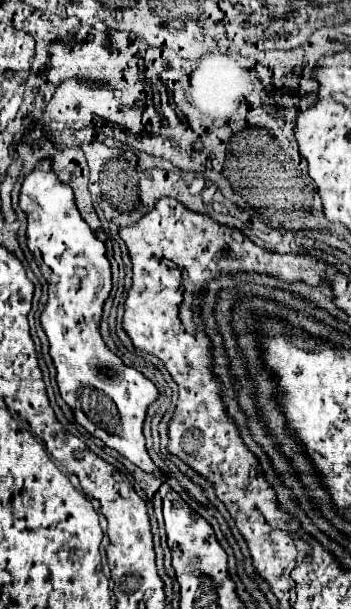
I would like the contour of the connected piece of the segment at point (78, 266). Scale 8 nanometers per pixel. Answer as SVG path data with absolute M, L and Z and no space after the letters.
M43 160L23 180L19 206L27 214L27 222L29 222L29 228L27 228L29 250L35 256L35 260L41 264L41 270L49 282L49 302L41 314L41 326L49 338L49 354L51 354L53 364L57 368L57 386L59 386L61 398L73 410L75 420L89 434L99 438L105 446L117 450L121 456L131 460L143 472L151 472L151 474L161 472L155 466L155 462L151 460L151 456L145 448L145 436L143 436L143 422L147 416L147 408L159 398L159 390L141 372L125 366L123 360L107 348L107 344L99 332L103 304L109 298L111 284L113 284L111 282L111 264L107 260L105 244L101 240L97 240L95 234L89 230L87 222L81 218L79 210L75 206L75 196L73 196L71 188L57 180L57 176L51 172L49 160Z

